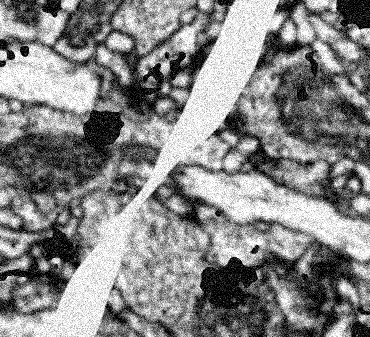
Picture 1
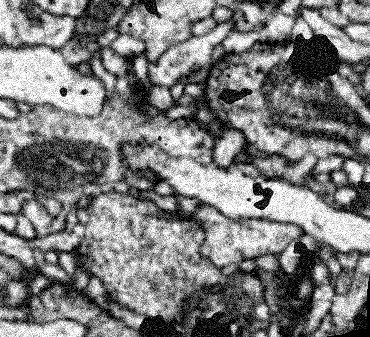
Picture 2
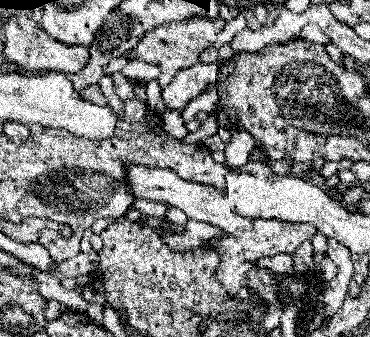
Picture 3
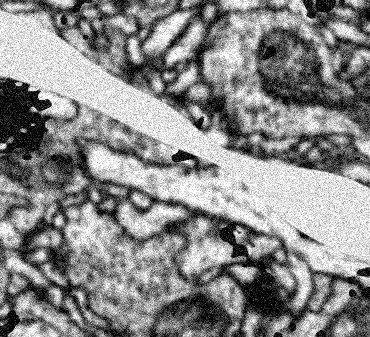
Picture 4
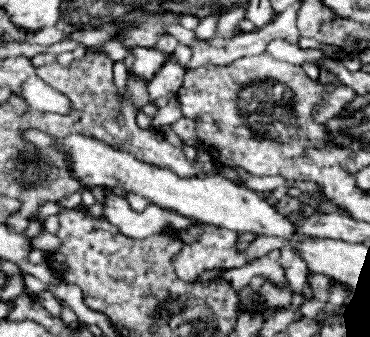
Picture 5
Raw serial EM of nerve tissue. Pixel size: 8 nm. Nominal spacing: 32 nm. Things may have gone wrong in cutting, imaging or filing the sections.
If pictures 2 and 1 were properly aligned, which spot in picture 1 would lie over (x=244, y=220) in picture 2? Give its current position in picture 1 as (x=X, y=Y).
(x=252, y=225)

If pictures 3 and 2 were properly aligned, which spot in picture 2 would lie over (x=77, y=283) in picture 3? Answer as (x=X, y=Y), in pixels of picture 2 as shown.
(x=64, y=256)

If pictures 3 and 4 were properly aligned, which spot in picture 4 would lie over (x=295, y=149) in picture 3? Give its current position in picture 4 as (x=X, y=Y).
(x=274, y=127)

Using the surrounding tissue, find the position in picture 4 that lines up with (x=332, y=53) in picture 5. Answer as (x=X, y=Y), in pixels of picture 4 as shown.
(x=348, y=18)

